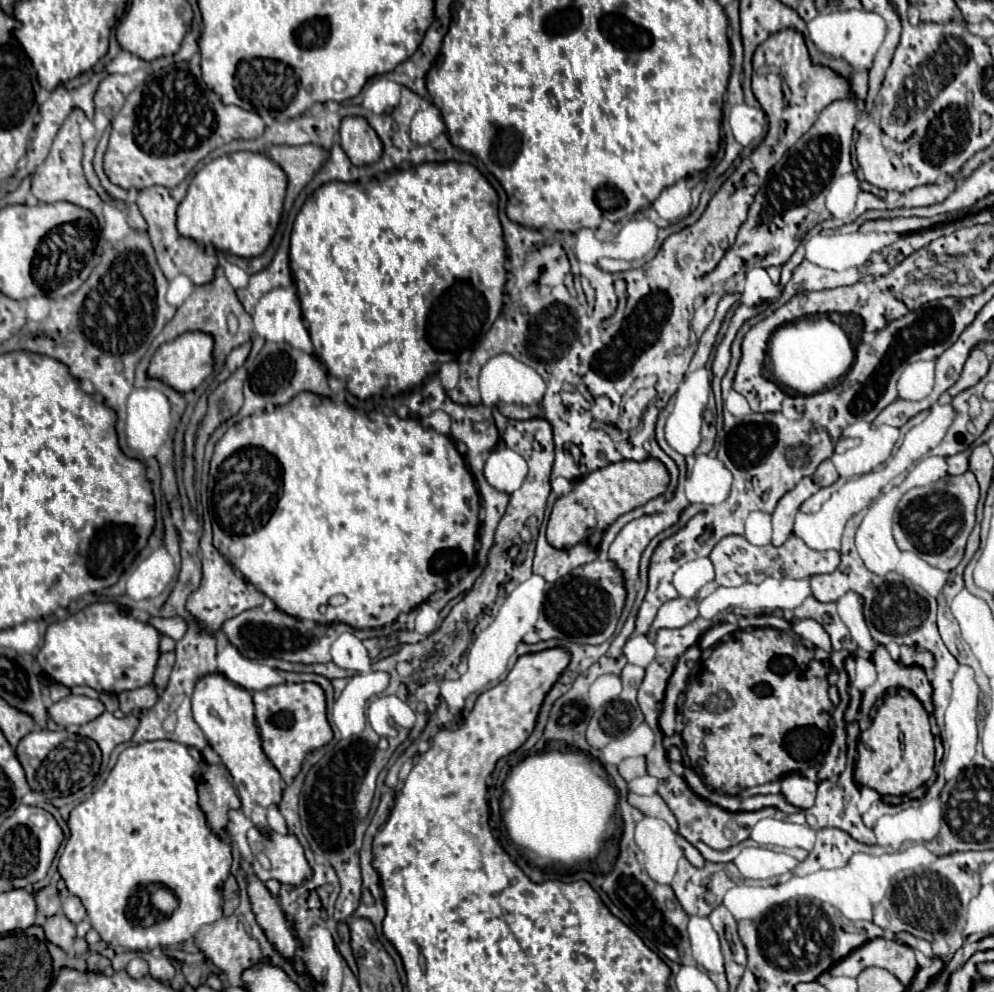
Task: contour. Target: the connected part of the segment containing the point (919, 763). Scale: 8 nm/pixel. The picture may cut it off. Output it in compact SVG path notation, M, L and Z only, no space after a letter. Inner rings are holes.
M889 693L882 701L872 726L858 738L854 778L860 786L868 786L880 796L906 796L924 786L934 772L934 736L928 714L914 694Z

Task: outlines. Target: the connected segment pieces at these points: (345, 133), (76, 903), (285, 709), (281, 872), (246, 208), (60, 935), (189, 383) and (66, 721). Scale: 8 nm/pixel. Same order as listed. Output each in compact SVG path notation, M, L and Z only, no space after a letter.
M364 118L342 120L340 146L354 166L374 164L382 156L382 142Z
M68 896L64 902L62 902L62 912L74 922L78 924L80 920L86 918L86 908L82 906L82 900L78 896Z
M280 684L254 692L254 708L254 722L262 738L262 750L288 786L302 770L306 756L328 744L334 736L326 720L324 692L318 684Z
M250 828L248 842L252 846L252 852L264 852L272 864L270 870L264 870L264 880L276 878L280 884L296 886L312 874L296 836L280 836L272 832L270 838L264 838L258 828Z
M234 152L222 158L208 162L190 182L186 198L178 206L178 232L184 238L194 238L194 242L202 242L202 246L214 246L222 252L232 252L240 258L256 258L264 254L268 248L282 214L286 194L286 174L284 170L272 162L266 154L254 152Z
M58 912L50 918L46 918L44 934L50 942L60 946L64 952L70 952L72 944L74 944L74 938L76 938L76 928L62 912Z
M186 332L176 340L162 344L158 352L152 356L148 366L148 378L162 380L180 394L196 390L204 382L204 378L210 376L210 372L212 372L212 336L204 332Z
M66 696L60 702L54 702L48 708L50 720L54 720L60 728L70 724L86 724L98 718L104 712L104 704L100 700L90 700L86 696Z

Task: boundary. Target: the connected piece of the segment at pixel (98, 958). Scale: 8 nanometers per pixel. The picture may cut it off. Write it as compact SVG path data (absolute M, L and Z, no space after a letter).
M90 954L88 956L88 970L90 972L104 972L110 966L110 960L102 954Z

